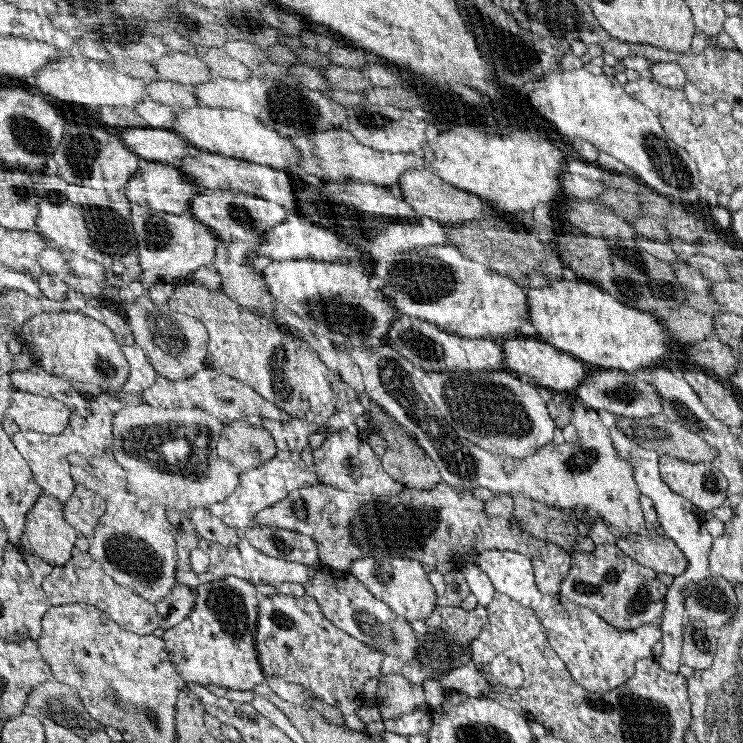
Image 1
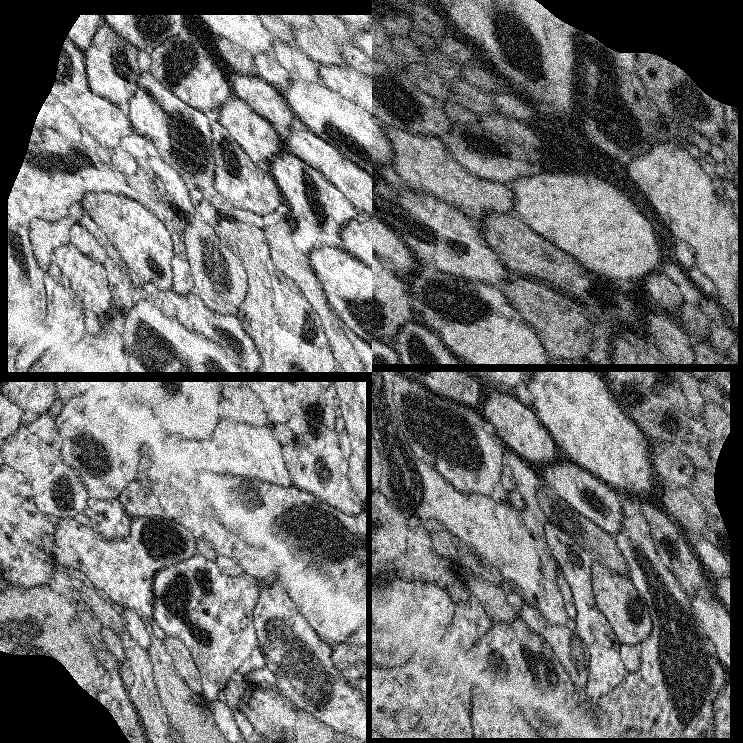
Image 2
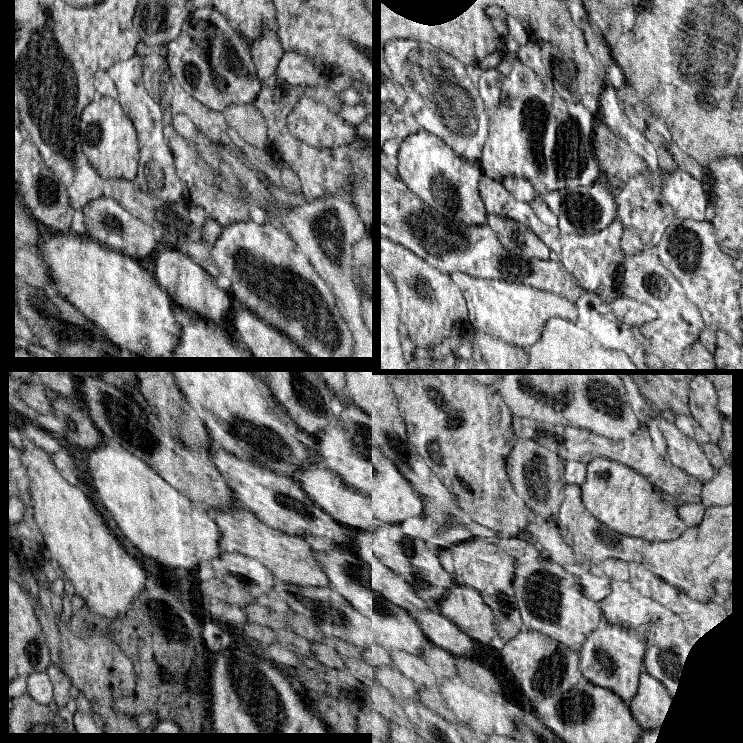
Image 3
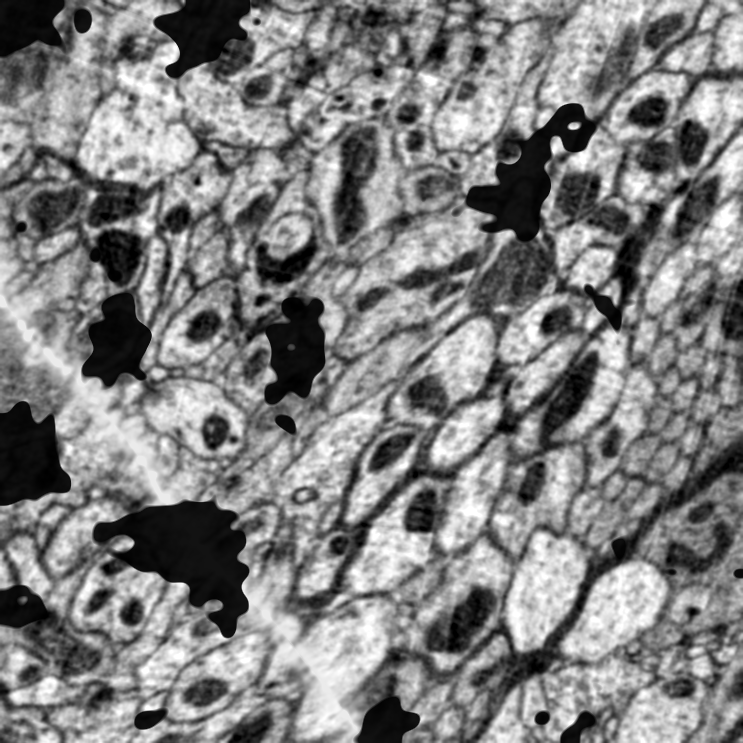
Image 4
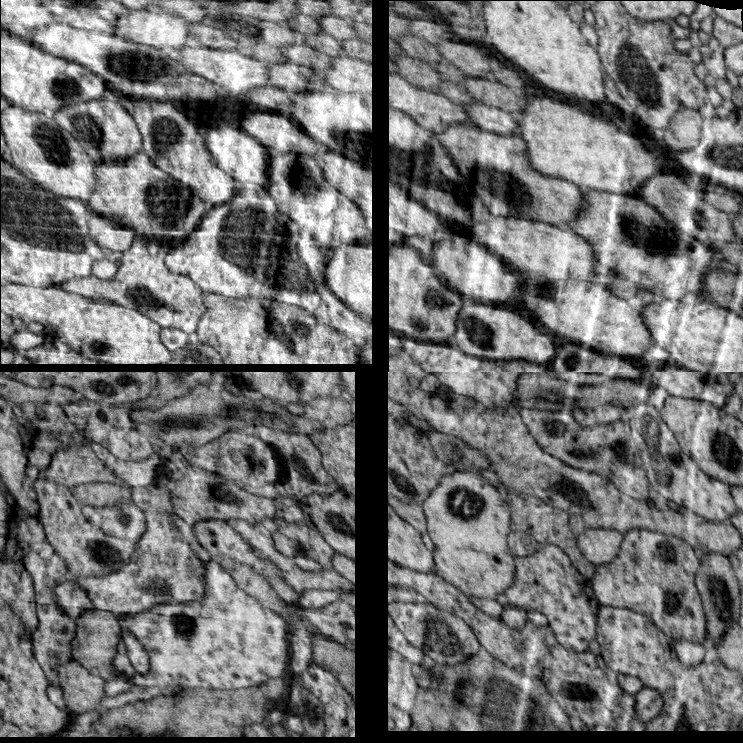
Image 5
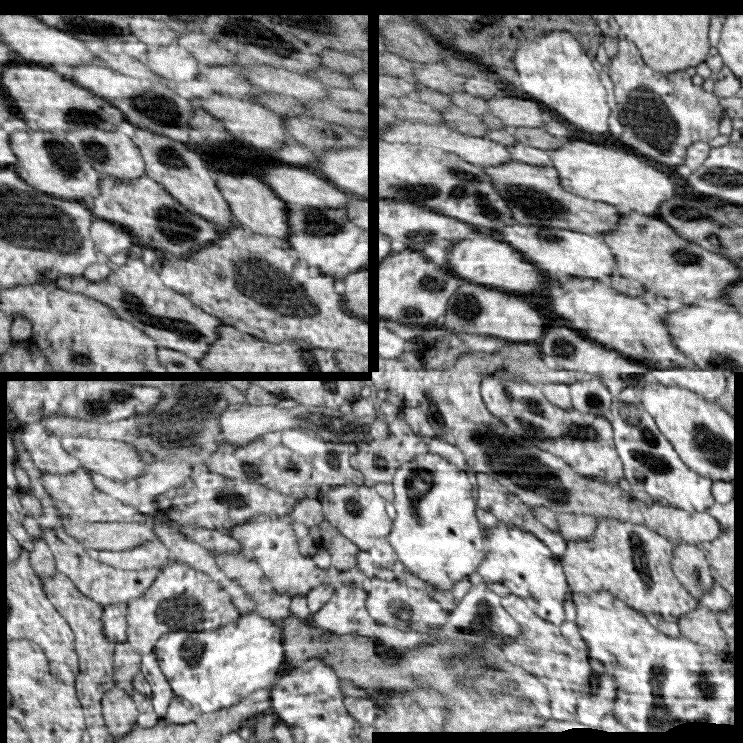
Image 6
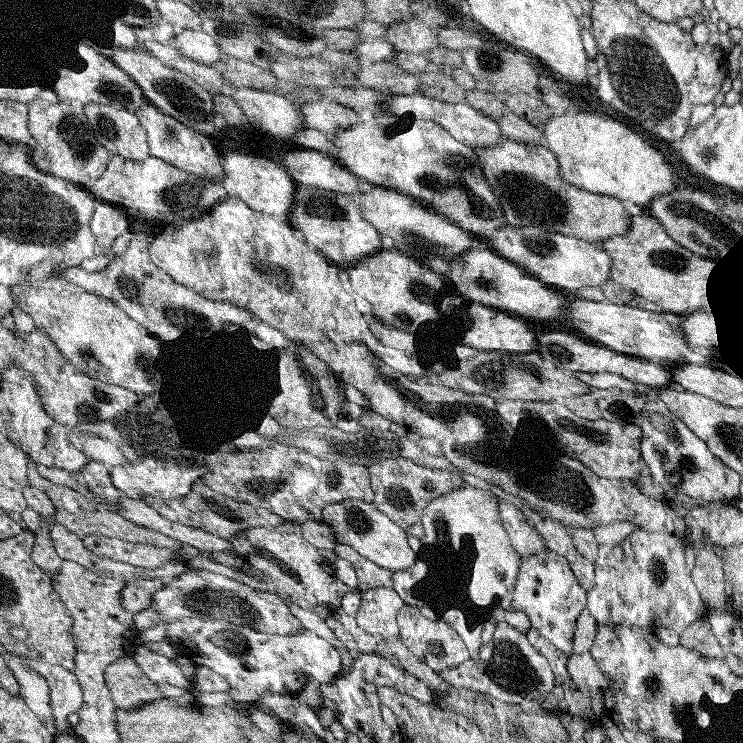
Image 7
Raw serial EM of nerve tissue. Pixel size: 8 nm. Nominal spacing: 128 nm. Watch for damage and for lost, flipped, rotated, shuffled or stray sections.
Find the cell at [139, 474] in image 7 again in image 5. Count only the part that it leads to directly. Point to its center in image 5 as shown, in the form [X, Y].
[138, 474]

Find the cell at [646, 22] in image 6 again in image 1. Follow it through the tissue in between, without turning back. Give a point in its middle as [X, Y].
[635, 7]

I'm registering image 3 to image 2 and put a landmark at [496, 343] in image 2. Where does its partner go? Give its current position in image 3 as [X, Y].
[235, 397]

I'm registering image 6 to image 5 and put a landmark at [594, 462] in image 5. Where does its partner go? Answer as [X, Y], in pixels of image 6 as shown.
[563, 449]

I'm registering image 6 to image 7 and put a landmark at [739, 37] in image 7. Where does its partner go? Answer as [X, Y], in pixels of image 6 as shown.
[741, 78]

